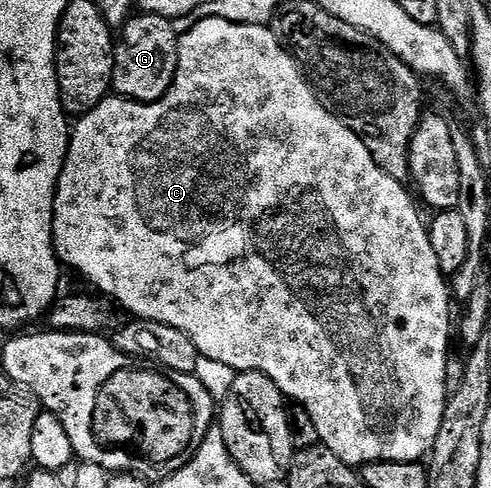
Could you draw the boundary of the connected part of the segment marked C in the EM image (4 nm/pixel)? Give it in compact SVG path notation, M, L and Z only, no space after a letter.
M211 17L211 18L205 18L205 19L204 19L204 20L203 20L203 21L199 21L199 22L197 22L197 23L196 23L196 25L195 25L195 26L193 26L193 28L192 28L192 29L191 29L191 30L189 30L189 32L188 32L188 33L185 33L185 34L183 34L183 35L180 35L180 38L179 38L179 72L178 72L178 73L177 73L177 75L176 75L176 76L175 76L175 81L174 81L174 82L173 82L173 86L172 86L172 87L171 87L171 88L170 88L170 90L169 90L169 91L168 91L168 92L167 92L167 93L166 93L166 94L165 94L165 95L163 95L163 99L161 99L161 100L155 100L155 101L154 101L154 102L153 102L153 103L152 103L152 104L141 104L141 103L139 103L139 101L137 101L137 100L128 100L128 99L126 99L126 98L124 98L124 97L122 97L122 96L120 96L120 95L118 95L118 94L111 94L111 95L108 95L108 97L107 97L107 99L105 99L105 100L103 100L103 101L102 101L102 102L101 102L101 103L100 103L100 104L99 104L99 105L98 105L98 106L97 106L97 107L96 107L96 108L94 108L94 109L93 109L93 110L89 110L89 111L88 111L88 112L86 112L86 113L85 113L85 114L84 114L84 115L83 115L83 116L80 116L80 117L78 117L78 119L76 119L76 120L75 120L75 121L74 121L74 124L73 124L73 127L72 127L72 128L71 128L71 145L70 145L70 146L68 146L68 147L67 147L67 157L66 157L66 158L65 158L65 166L64 166L64 167L63 167L63 169L62 169L62 170L61 170L61 178L60 178L60 179L59 179L59 184L58 184L58 186L57 186L57 187L56 187L56 188L55 188L55 217L54 217L54 218L53 218L53 234L54 234L54 235L55 235L55 252L56 252L56 254L58 254L58 255L59 255L59 259L60 259L60 261L62 261L62 263L63 263L63 264L64 264L64 265L66 265L66 267L67 267L67 264L68 264L68 266L69 266L69 267L71 267L71 268L72 268L72 270L73 270L73 271L75 271L75 272L80 272L80 274L81 274L81 275L83 275L83 276L84 276L84 278L85 278L85 279L87 279L87 280L88 280L88 282L89 282L89 283L91 283L91 284L92 284L92 286L93 286L93 287L95 287L95 288L92 288L92 289L95 289L95 290L98 290L98 291L99 291L99 292L100 292L100 293L102 293L102 295L103 295L103 296L104 296L104 297L107 297L107 298L111 298L111 297L113 297L113 300L114 300L114 303L115 303L115 304L116 304L116 305L118 305L118 307L119 307L119 304L120 304L120 306L121 306L121 307L123 307L123 308L124 308L124 310L125 310L125 311L127 311L127 312L132 312L132 313L131 313L131 314L130 314L130 315L131 315L131 316L132 316L132 317L135 317L135 318L138 318L138 319L141 319L141 320L156 320L156 321L157 321L157 322L165 322L165 323L166 323L166 324L168 324L168 325L169 325L169 326L173 326L173 327L174 327L174 328L176 328L176 329L177 329L177 330L181 330L181 331L182 331L182 332L184 332L184 333L185 333L185 334L189 334L189 338L193 338L193 346L197 346L197 350L198 350L198 351L199 351L199 355L200 355L200 356L204 356L204 357L205 357L205 358L213 358L213 360L214 360L214 361L218 361L218 362L223 362L223 363L224 363L224 364L226 364L226 366L231 366L231 367L233 367L233 368L235 368L235 371L237 371L237 373L240 373L240 372L260 372L260 373L261 373L261 374L265 374L265 375L266 375L266 376L267 376L267 377L269 377L269 379L270 379L270 380L272 380L272 382L274 382L274 384L275 384L275 385L277 385L277 386L278 386L278 387L279 387L279 388L280 388L280 390L281 390L281 391L282 391L282 392L283 392L283 395L284 395L284 397L286 397L286 399L287 399L287 400L288 400L288 401L291 401L291 402L294 402L294 403L295 403L295 404L296 404L296 405L299 405L299 406L301 406L301 407L304 407L304 408L305 408L305 410L307 410L307 411L308 411L308 412L309 412L309 416L310 416L310 417L311 417L311 418L313 418L313 423L314 423L314 425L315 425L315 426L317 426L317 434L318 434L318 435L319 435L319 438L320 438L320 441L321 441L321 443L322 443L322 444L323 444L323 445L325 445L325 446L326 446L326 448L328 448L328 449L329 449L329 450L333 450L333 454L337 454L337 458L341 458L341 459L342 459L342 460L343 460L343 461L344 461L344 462L346 462L346 464L349 464L349 465L352 465L352 466L362 466L362 465L365 465L365 464L372 464L372 463L373 463L373 462L413 462L413 461L414 461L414 460L418 460L418 461L422 461L422 460L423 460L423 459L424 459L424 457L426 457L426 456L427 456L427 455L428 455L428 453L430 453L430 450L431 450L431 448L432 448L432 447L433 447L433 446L434 446L434 440L435 440L435 439L436 439L436 438L437 438L437 434L438 434L438 431L439 431L439 430L440 430L440 428L441 428L441 422L442 422L442 416L443 416L443 415L444 415L444 414L445 414L445 410L446 410L446 406L447 406L447 401L448 401L448 397L449 397L449 389L448 389L448 387L447 387L447 361L448 361L448 359L449 359L449 351L448 351L448 352L447 352L447 347L449 347L449 346L450 346L450 344L451 344L451 336L452 336L452 340L453 340L453 320L452 320L452 324L451 324L451 304L452 304L452 305L453 305L453 296L452 296L452 293L451 293L451 292L450 292L450 291L449 291L449 280L448 280L448 277L446 277L446 276L444 276L444 274L443 274L443 271L442 271L442 270L441 270L441 266L437 266L437 254L433 254L433 242L429 242L429 234L428 234L428 233L427 233L427 230L428 230L428 225L427 225L427 224L426 224L426 223L425 223L425 220L422 220L422 218L421 218L421 217L419 217L419 212L418 212L418 210L417 210L417 209L415 209L415 204L414 204L414 202L413 202L413 201L411 201L411 196L410 196L410 194L409 194L409 193L407 193L407 192L406 192L406 190L405 190L405 189L403 189L403 187L405 187L405 184L404 184L404 181L401 181L401 180L395 180L395 179L394 179L394 178L393 178L393 177L392 177L392 176L390 176L390 175L389 175L389 174L385 174L385 170L381 170L381 166L377 166L377 162L373 162L373 154L369 154L369 150L368 150L368 149L367 149L367 147L366 147L366 146L365 146L365 142L364 142L364 141L363 141L363 140L362 140L362 138L361 138L361 137L359 137L359 136L358 136L358 135L357 135L357 133L355 133L355 132L354 132L354 131L353 131L353 130L349 130L349 126L345 126L345 122L344 122L344 121L343 121L343 120L340 120L340 119L339 119L339 117L338 117L338 116L335 116L335 115L334 115L334 114L333 114L333 113L332 113L332 112L331 112L331 111L330 111L330 110L329 110L329 109L328 109L328 108L326 108L326 107L325 107L325 106L324 106L324 105L323 105L323 104L322 104L322 103L321 103L321 101L320 101L320 100L319 100L319 96L318 96L318 94L316 94L316 93L315 93L315 89L314 89L314 88L312 88L312 87L311 87L311 85L310 85L310 83L309 83L309 81L308 81L308 79L307 79L307 77L306 77L306 76L304 76L304 74L303 74L303 69L302 69L302 68L300 68L300 67L299 67L299 65L298 65L298 64L296 64L296 63L295 63L295 57L294 57L294 56L292 56L292 55L291 55L291 53L290 53L290 52L288 52L288 51L287 51L287 49L286 49L286 48L284 48L284 47L283 47L283 42L282 42L282 40L280 40L280 39L279 39L279 37L278 37L278 36L276 36L276 35L275 35L275 33L274 33L274 31L272 31L272 29L271 29L271 28L270 28L270 27L267 27L267 26L266 26L266 27L263 27L263 26L261 26L261 25L241 25L241 24L238 24L238 23L237 23L237 22L231 22L231 21L226 21L226 20L225 20L225 18L221 18L221 17Z

